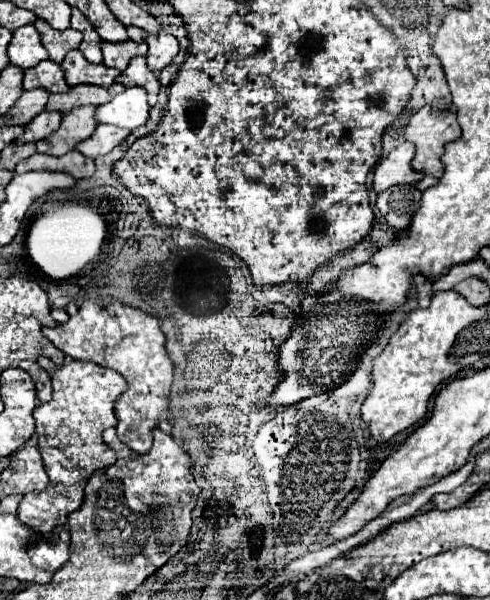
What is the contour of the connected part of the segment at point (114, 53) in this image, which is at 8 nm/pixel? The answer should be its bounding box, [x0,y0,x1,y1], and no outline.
[101,41,147,71]

